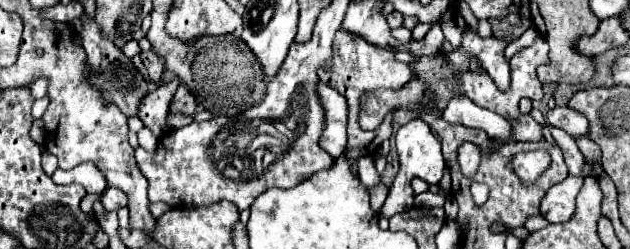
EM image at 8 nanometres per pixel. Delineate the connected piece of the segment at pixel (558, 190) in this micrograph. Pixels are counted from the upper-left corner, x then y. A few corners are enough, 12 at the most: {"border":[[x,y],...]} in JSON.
{"border":[[568,176],[542,198],[548,222],[568,222],[576,212],[582,178]]}

